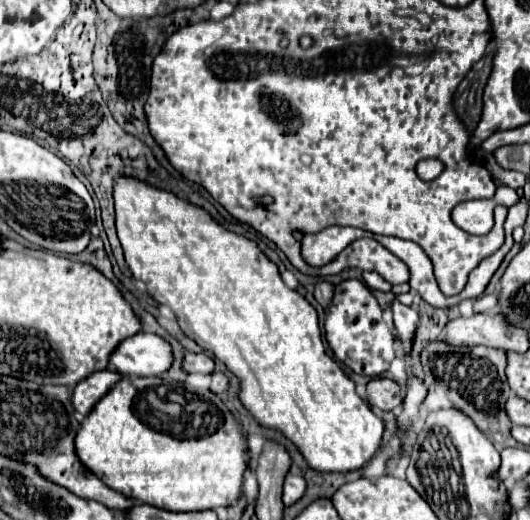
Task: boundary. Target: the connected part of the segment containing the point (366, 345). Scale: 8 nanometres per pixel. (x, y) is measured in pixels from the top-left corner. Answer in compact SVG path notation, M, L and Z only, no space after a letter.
M345 279L335 285L333 303L325 311L325 339L333 355L357 375L379 377L395 359L395 337L383 319L377 299L361 279Z

